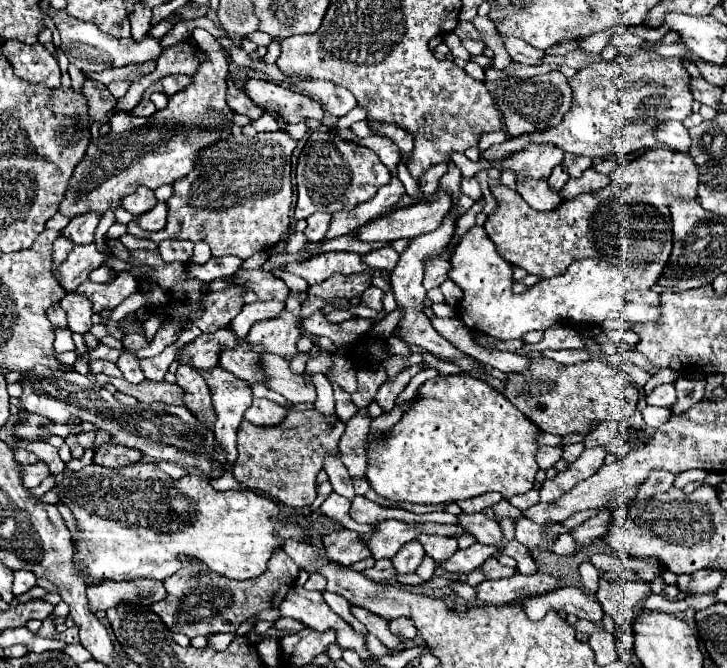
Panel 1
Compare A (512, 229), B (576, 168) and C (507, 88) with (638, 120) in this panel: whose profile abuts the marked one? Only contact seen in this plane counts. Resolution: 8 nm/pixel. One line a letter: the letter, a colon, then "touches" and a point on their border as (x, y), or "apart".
A: touches (645, 150)
B: touches (579, 155)
C: touches (555, 125)

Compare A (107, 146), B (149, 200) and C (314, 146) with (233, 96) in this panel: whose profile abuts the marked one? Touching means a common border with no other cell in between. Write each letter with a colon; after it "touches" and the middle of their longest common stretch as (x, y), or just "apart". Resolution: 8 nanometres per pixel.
A: touches (225, 96)
B: apart
C: apart

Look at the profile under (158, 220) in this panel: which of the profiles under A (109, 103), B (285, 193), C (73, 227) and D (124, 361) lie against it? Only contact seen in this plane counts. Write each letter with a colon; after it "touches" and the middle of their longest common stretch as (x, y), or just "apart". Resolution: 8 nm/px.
A: apart
B: touches (166, 220)
C: apart
D: apart

